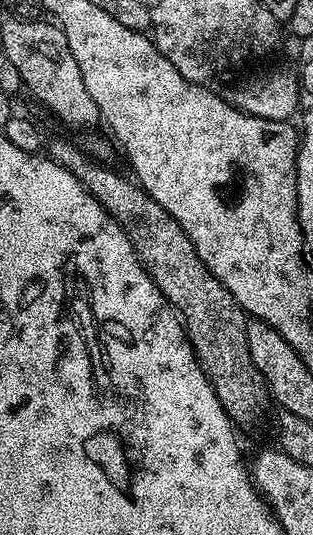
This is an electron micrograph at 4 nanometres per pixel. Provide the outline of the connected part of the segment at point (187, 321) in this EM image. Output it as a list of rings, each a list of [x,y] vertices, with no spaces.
[[[58,138],[51,143],[49,141],[46,146],[46,154],[47,157],[64,167],[66,171],[72,172],[93,198],[122,225],[122,231],[126,233],[128,240],[132,240],[132,248],[138,254],[148,276],[153,278],[156,288],[160,288],[160,292],[166,297],[168,304],[174,307],[178,317],[181,318],[182,327],[186,330],[186,339],[194,349],[196,360],[200,364],[204,376],[212,384],[212,388],[231,422],[238,428],[256,425],[265,416],[266,405],[271,405],[272,399],[264,376],[260,376],[256,364],[252,364],[252,352],[248,352],[248,336],[246,335],[248,315],[245,310],[240,308],[240,304],[236,304],[232,292],[228,292],[228,288],[224,288],[224,284],[220,284],[220,280],[216,280],[216,276],[204,264],[204,260],[200,260],[200,256],[196,252],[192,240],[188,240],[184,228],[180,228],[178,221],[160,204],[156,204],[156,200],[152,200],[152,196],[146,193],[137,181],[131,180],[129,177],[126,179],[122,175],[108,170],[110,168],[107,165],[101,164],[91,157],[85,158],[74,143],[64,138]]]

